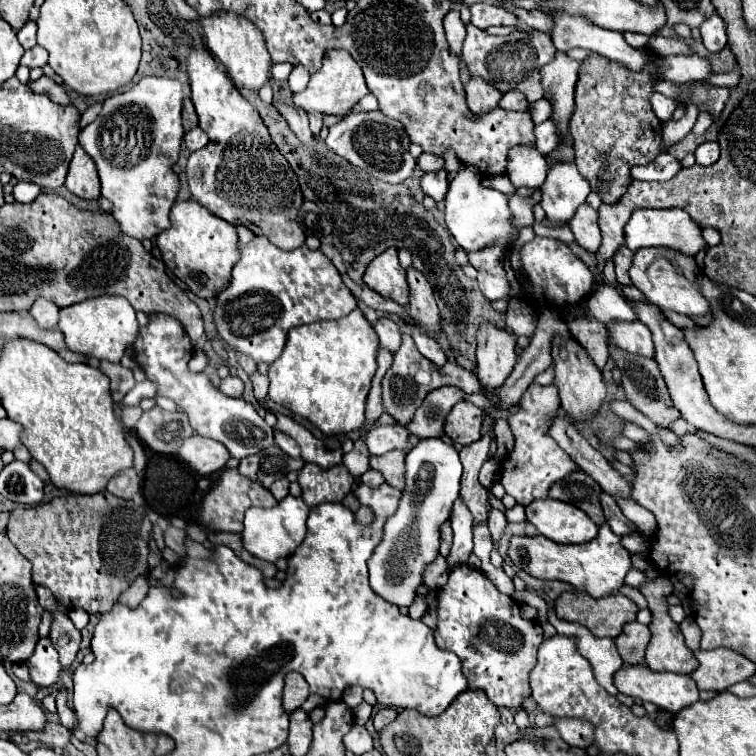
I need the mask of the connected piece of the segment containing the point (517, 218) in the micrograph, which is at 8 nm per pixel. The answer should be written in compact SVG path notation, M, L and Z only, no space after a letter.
M537 189L529 197L521 197L517 193L509 195L509 207L513 211L513 223L517 223L517 229L533 225L533 207L539 203L541 203L541 189Z

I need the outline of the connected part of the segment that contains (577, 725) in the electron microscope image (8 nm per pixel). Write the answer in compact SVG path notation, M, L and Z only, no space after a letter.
M555 719L553 727L571 747L589 747L593 743L593 725L589 725L585 719Z

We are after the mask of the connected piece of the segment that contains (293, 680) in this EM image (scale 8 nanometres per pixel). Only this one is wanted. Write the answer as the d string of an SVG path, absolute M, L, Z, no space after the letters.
M299 673L285 675L285 689L283 689L283 709L287 713L301 707L301 703L309 697L309 685Z

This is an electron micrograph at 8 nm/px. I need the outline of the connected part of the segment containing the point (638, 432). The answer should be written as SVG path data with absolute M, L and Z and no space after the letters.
M627 423L627 425L625 425L623 435L629 437L629 439L633 439L633 441L637 441L637 443L647 443L647 441L649 441L649 435L647 435L641 427L637 427L637 425L633 425L633 423Z

